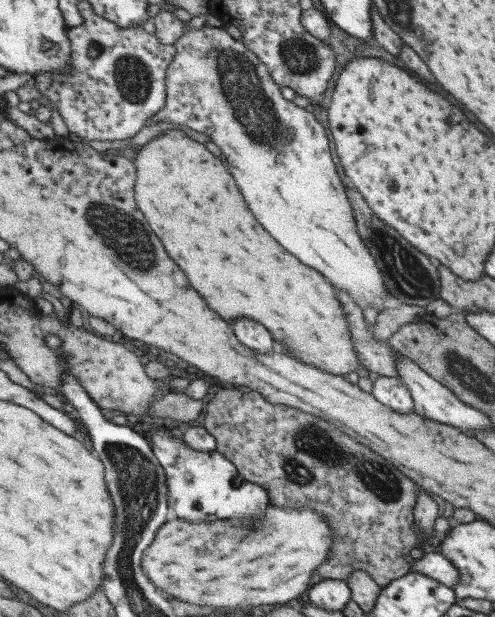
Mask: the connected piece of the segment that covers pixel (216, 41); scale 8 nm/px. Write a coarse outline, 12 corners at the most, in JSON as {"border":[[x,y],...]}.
{"border":[[187,25],[166,120],[222,147],[278,243],[378,313],[324,129],[226,26]]}

